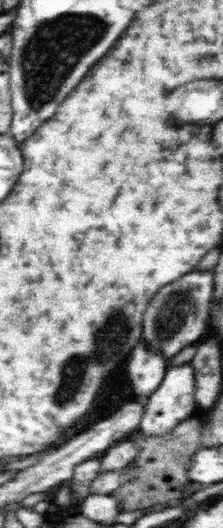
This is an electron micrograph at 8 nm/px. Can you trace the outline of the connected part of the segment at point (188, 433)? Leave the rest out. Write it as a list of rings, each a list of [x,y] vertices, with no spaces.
[[[196,414],[176,424],[173,430],[164,435],[141,433],[137,436],[139,452],[137,452],[137,458],[133,460],[133,463],[138,469],[132,477],[128,478],[127,482],[112,492],[119,504],[118,508],[122,508],[122,512],[145,510],[156,504],[177,500],[181,496],[187,480],[190,480],[189,475],[187,475],[189,459],[201,448],[202,425],[202,417]]]

